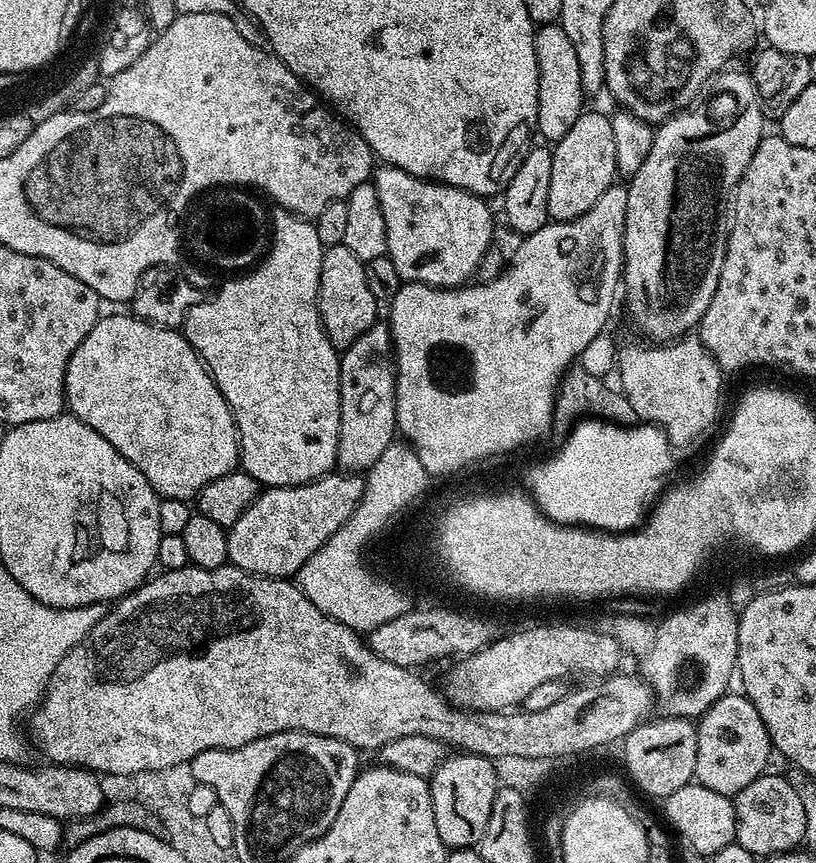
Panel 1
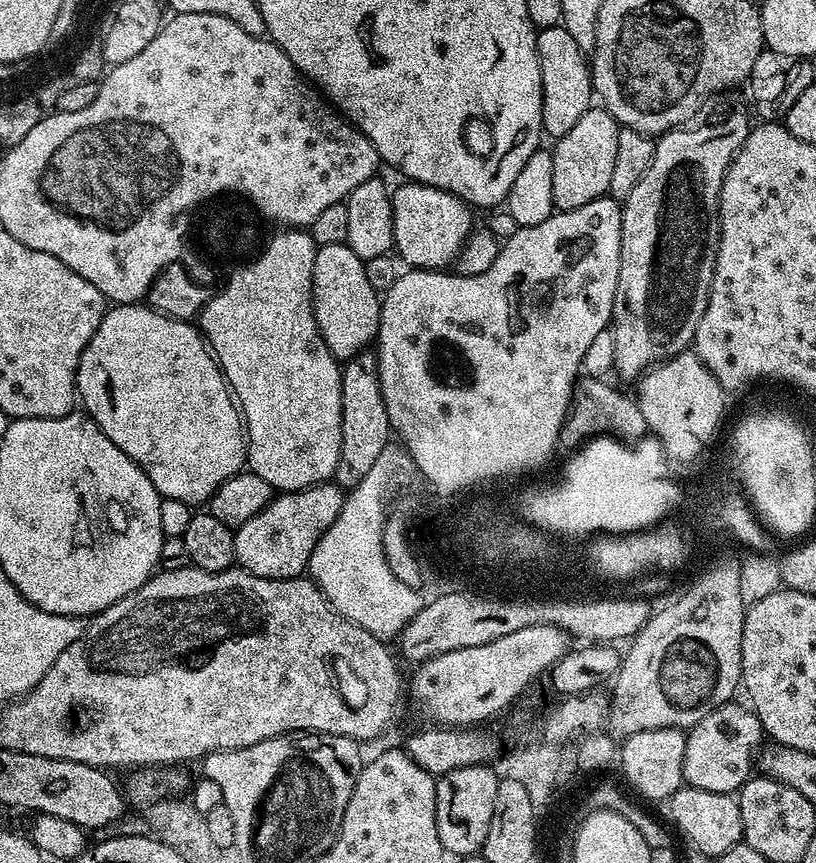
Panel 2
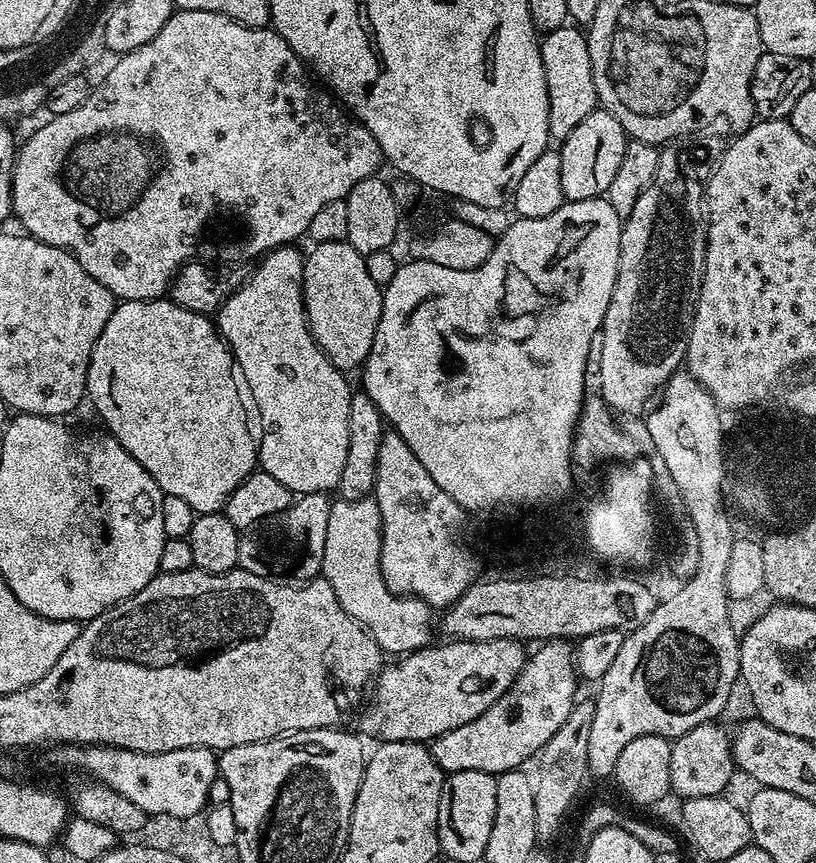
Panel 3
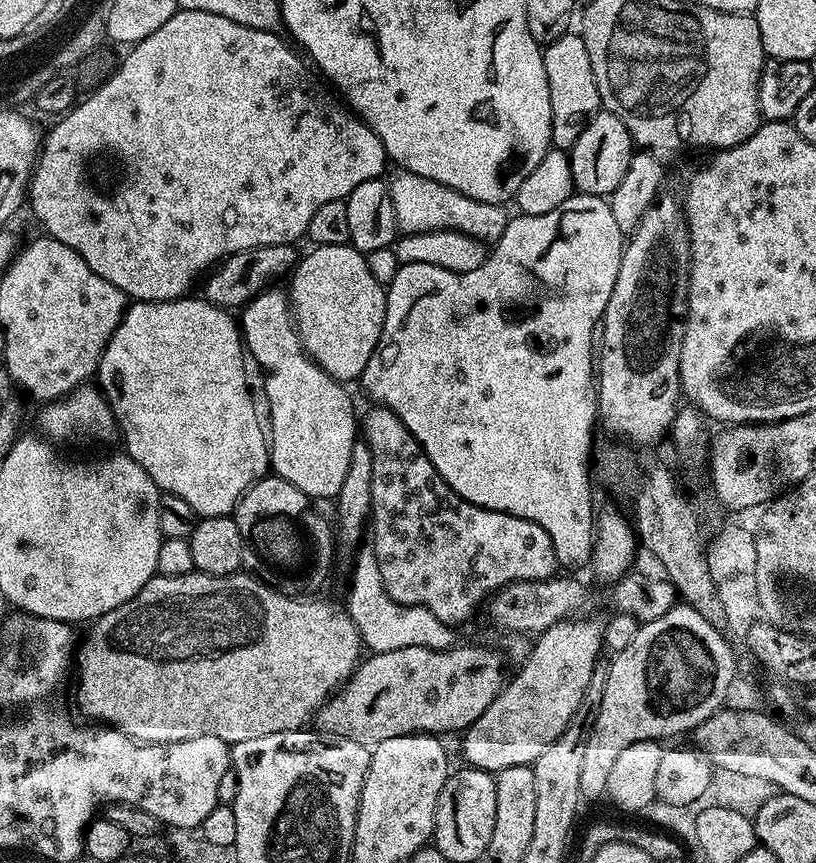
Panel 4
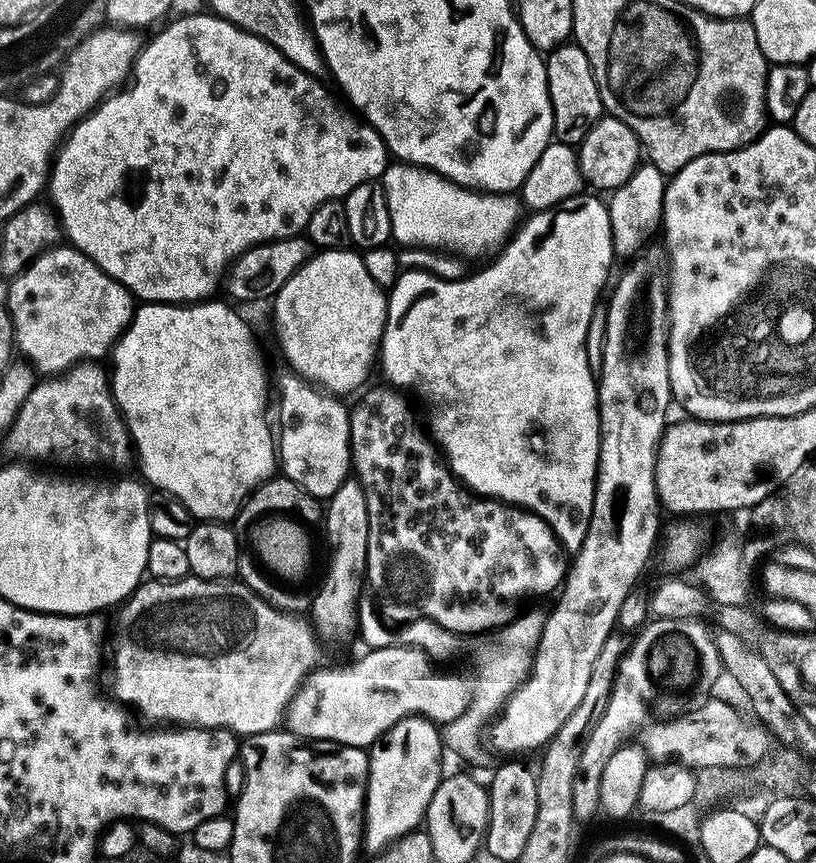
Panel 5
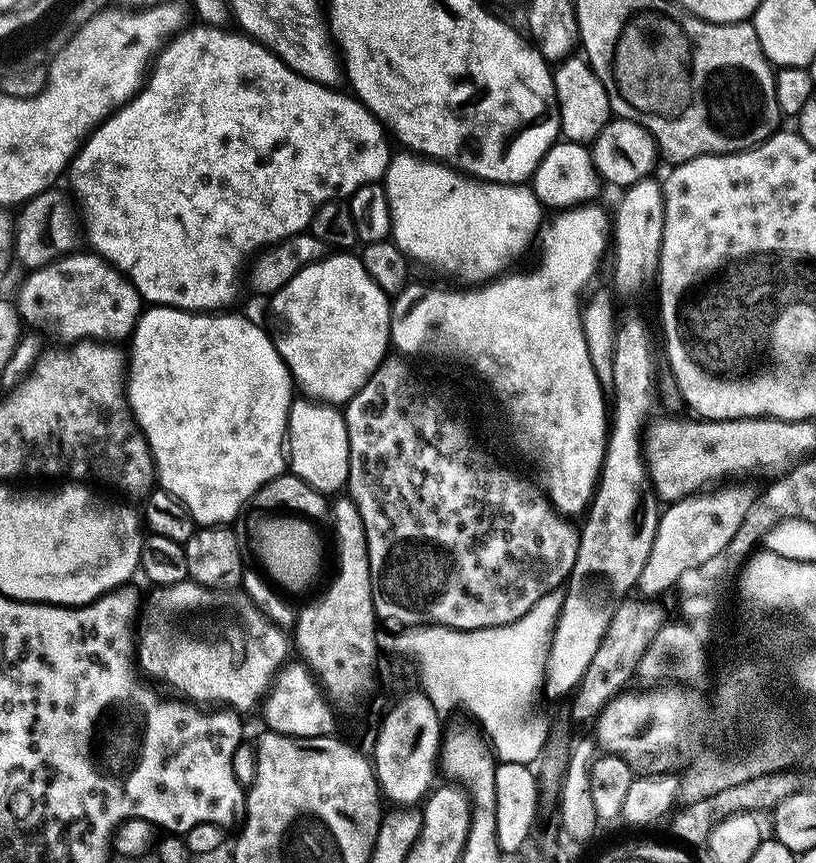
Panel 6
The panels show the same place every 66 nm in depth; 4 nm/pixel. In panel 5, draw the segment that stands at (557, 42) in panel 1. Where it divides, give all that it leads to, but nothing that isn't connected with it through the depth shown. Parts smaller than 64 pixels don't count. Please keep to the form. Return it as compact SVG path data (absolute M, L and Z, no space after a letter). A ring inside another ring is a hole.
M565 42L559 48L552 49L546 56L546 78L554 114L553 137L563 144L578 146L588 131L600 121L600 117L605 115L598 82L584 49L575 42Z

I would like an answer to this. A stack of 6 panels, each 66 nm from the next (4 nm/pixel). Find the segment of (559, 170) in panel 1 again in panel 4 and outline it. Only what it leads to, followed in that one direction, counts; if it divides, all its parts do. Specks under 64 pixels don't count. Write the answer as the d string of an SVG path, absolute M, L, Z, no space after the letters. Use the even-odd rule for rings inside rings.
M601 110L588 121L587 126L578 134L570 149L569 168L572 171L572 182L577 193L586 196L611 197L612 191L622 182L626 166L634 151L632 135L612 110Z

